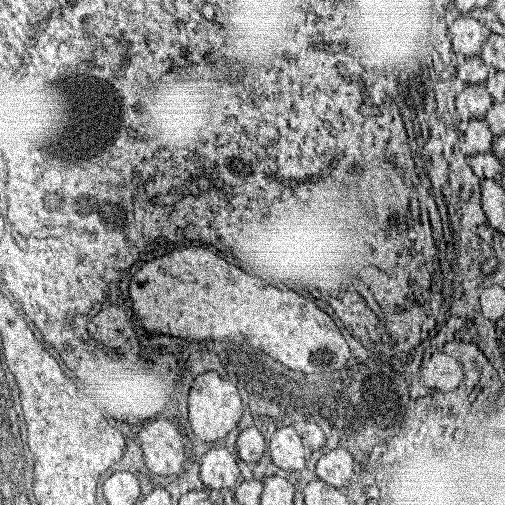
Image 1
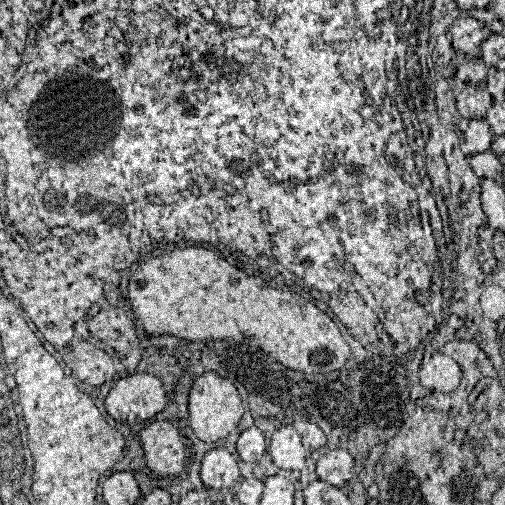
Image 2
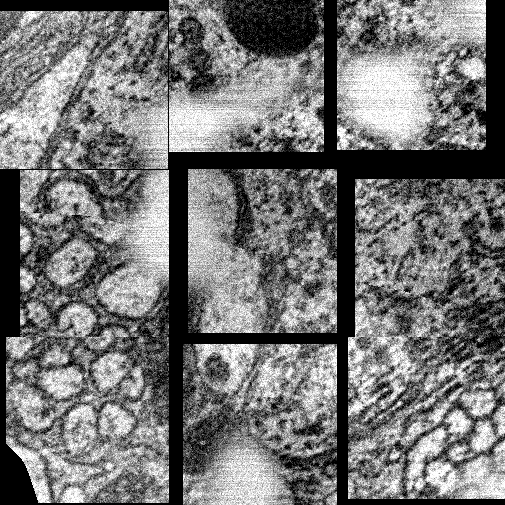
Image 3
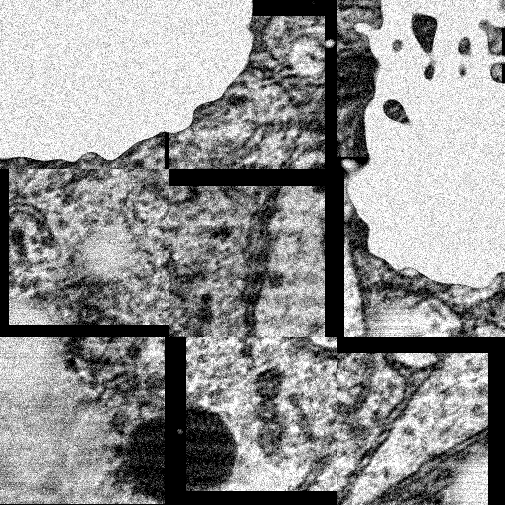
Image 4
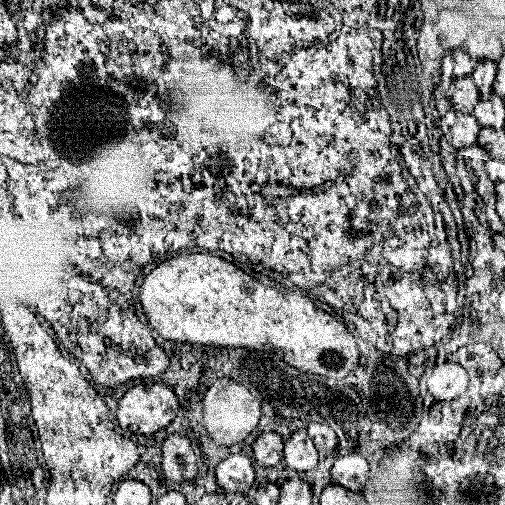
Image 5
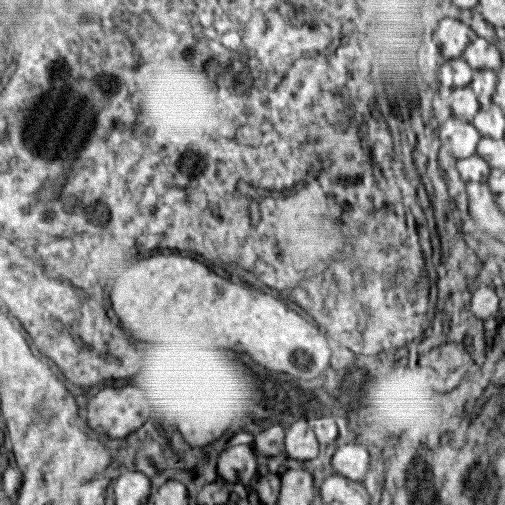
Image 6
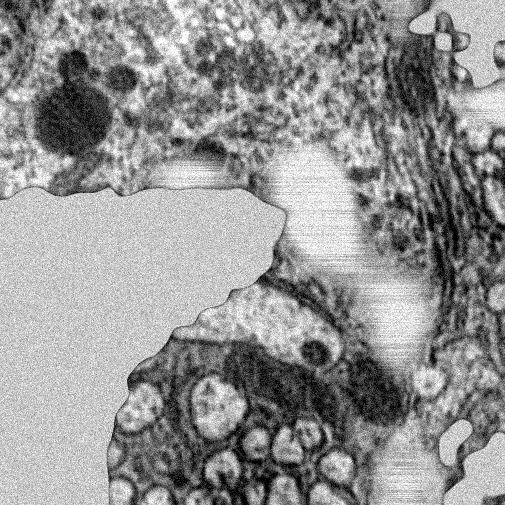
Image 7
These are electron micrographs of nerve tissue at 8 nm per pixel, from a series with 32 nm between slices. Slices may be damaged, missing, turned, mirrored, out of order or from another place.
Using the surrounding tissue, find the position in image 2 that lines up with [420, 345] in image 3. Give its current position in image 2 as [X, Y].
[399, 165]

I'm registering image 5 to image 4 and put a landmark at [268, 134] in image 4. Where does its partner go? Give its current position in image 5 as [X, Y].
[387, 321]

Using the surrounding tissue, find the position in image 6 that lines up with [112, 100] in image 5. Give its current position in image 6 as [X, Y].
[84, 100]

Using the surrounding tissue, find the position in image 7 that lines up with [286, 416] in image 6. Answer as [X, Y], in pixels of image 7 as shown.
[300, 411]

